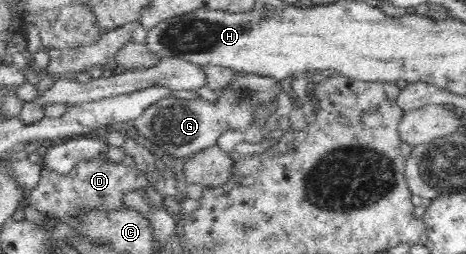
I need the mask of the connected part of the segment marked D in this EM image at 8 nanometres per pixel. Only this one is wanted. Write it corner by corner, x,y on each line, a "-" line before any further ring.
81,160
71,172
66,175
59,174
49,168
41,172
41,180
37,189
26,198
26,206
34,208
47,217
66,217
79,211
88,211
91,207
103,209
118,209
124,207
123,196
127,192
139,190
148,184
147,177
135,166
113,163
113,160

